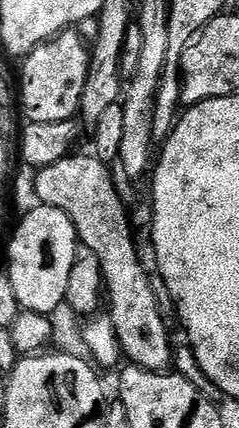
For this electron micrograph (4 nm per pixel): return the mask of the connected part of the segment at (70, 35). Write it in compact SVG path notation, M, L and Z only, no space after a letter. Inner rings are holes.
M77 29L63 30L55 38L26 55L22 66L22 106L27 119L40 124L71 121L82 109L84 84L88 80L91 47L78 35Z

